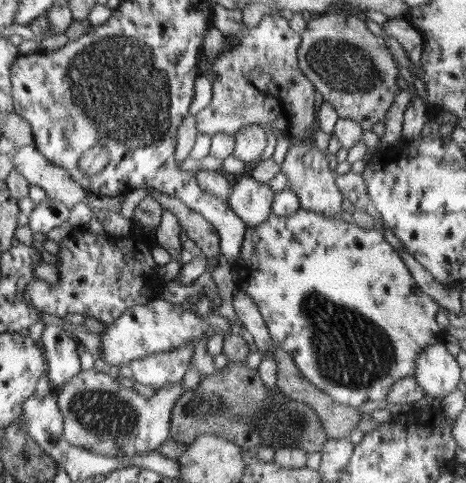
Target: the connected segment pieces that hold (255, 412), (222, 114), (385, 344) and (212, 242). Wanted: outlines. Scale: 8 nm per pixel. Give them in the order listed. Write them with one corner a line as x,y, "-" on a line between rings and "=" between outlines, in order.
229,361
223,369
208,376
201,376
196,390
188,390
180,396
170,415
170,438
182,442
182,428
196,430
197,437
212,432
218,437
234,441
243,450
259,450
265,446
273,446
276,450
300,448
306,453
315,453
321,452
323,444
328,441
320,418
308,404
289,399
279,389
276,394
271,395
263,384
259,369
251,369
238,361
=
276,14
264,15
259,25
251,29
247,29
242,22
240,31
225,39
224,48
212,62
211,73
216,78
210,104
196,115
199,132
205,132
210,136
220,132
235,135
247,124
259,124
264,129
271,126
273,134
276,137
281,134
289,144
294,144
296,140
304,140
315,145
312,138
312,133
316,130
315,86
298,67
301,34
290,28
289,20
=
299,209
290,216
280,216
272,212
271,215
258,226
248,226
243,245
241,246
241,257
236,263
238,268
237,289
242,290
254,299
259,311
263,316
269,335
275,342
275,346
282,348
291,354
299,371
318,390
326,392
339,406
357,408
368,400
384,400
388,397
388,389
394,383
406,378
414,377
419,354
431,344
443,341
445,330
440,329
436,321
436,314
440,312
440,305
430,298
415,281
412,273
408,270
406,263
396,252
396,249
385,239
385,236
376,228
366,229
356,225
355,222
348,223
341,217
326,216
311,210
=
165,193
155,197
164,210
171,213
179,221
180,227
186,231
188,238
191,238
200,248
201,254
211,259
219,257
219,261
224,260
219,247
219,233
204,217
202,213
187,207
182,200
170,197

